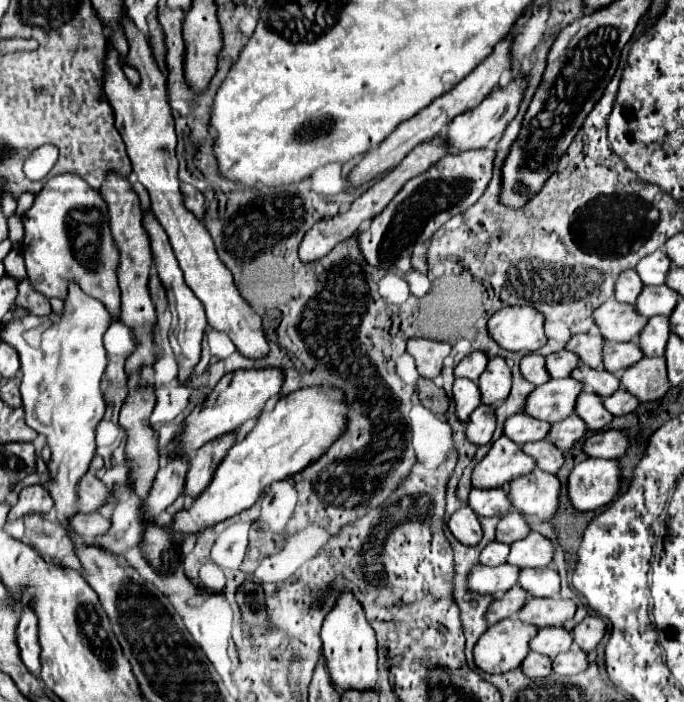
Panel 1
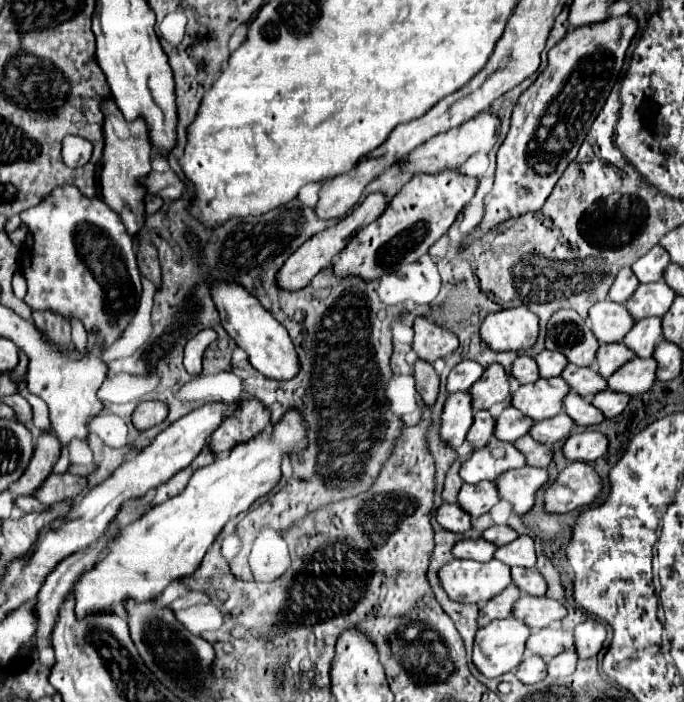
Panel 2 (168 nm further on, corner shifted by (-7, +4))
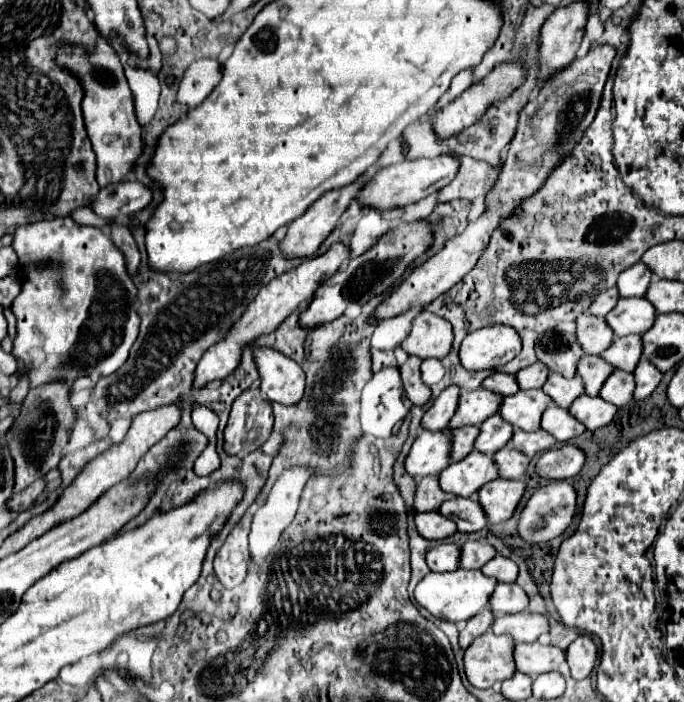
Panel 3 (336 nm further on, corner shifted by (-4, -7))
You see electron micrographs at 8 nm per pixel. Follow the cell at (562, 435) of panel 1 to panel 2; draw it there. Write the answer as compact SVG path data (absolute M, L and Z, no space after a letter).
M561 412L553 418L535 422L529 430L529 436L541 444L553 444L553 442L561 442L563 438L567 438L571 428L573 428L573 420L565 412Z

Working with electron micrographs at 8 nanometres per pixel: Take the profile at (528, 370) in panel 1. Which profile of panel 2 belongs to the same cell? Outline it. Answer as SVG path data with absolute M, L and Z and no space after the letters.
M519 356L519 358L515 358L515 362L513 362L513 366L511 366L511 378L513 378L517 384L529 384L529 382L539 380L539 370L537 370L535 360L529 358L529 356Z

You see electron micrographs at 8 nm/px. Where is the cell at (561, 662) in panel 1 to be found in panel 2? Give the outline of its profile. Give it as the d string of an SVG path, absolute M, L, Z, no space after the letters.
M575 650L563 652L559 656L555 656L549 664L547 664L547 676L549 678L563 678L563 676L571 676L575 672L577 666L577 654Z

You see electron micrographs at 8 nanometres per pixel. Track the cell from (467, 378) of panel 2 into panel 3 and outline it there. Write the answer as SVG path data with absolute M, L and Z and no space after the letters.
M458 385L446 387L438 395L438 399L432 403L432 407L426 411L426 415L422 419L422 427L424 429L432 429L432 431L448 427L452 415L456 413L458 399L460 399L460 387Z

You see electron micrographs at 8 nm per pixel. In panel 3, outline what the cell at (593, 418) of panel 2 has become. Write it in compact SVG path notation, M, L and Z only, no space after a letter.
M550 405L544 411L542 429L552 433L560 443L566 443L572 437L578 437L586 431L586 427L576 417L572 417L572 413L568 409L562 409L556 405Z

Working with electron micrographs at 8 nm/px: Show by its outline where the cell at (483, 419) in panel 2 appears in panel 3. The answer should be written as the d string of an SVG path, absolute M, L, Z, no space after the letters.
M478 427L452 429L452 455L450 455L452 463L464 459L474 449L474 441L476 441L478 433L480 433Z

